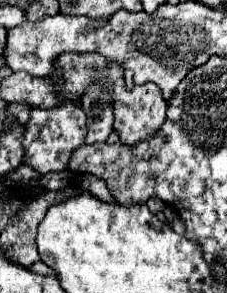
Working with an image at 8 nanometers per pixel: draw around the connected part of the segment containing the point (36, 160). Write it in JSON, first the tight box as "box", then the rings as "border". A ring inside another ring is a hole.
{"box":[24,103,86,175],"border":[[[62,103],[58,109],[32,109],[32,117],[26,123],[24,133],[24,163],[32,165],[40,175],[50,171],[62,171],[68,167],[72,153],[84,145],[86,139],[86,115],[80,105]]]}

